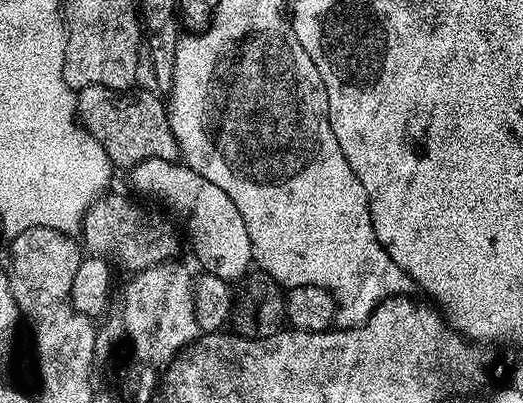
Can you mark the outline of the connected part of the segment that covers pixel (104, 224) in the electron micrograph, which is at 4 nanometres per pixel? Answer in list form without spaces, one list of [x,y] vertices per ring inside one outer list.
[[[110,195],[99,196],[82,219],[80,240],[85,251],[91,256],[109,258],[115,265],[123,264],[129,270],[171,263],[178,252],[178,236],[173,226],[126,196]]]

